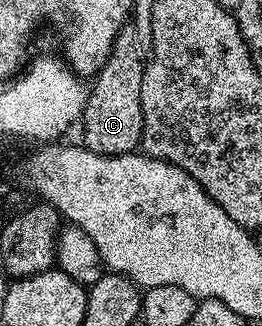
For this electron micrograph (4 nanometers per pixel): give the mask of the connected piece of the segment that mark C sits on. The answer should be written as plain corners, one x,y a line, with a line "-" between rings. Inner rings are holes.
127,23
116,35
112,51
104,67
93,78
86,95
86,106
80,122
81,140
86,148
105,157
119,157
125,153
133,153
141,146
144,131
143,79
144,48
140,45
137,27
133,23

